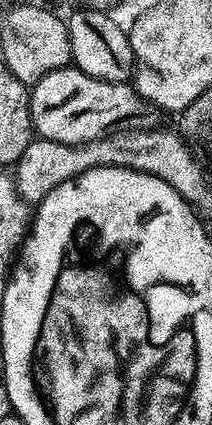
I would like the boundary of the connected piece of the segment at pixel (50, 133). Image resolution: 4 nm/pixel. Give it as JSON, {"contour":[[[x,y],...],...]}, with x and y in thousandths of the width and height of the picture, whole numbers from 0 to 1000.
{"contour":[[[354,158],[236,167],[236,176],[203,181],[175,200],[146,202],[132,224],[132,249],[151,264],[156,306],[203,329],[269,332],[316,341],[406,341],[429,332],[476,329],[533,308],[712,304],[741,292],[736,273],[745,273],[736,249],[665,228],[618,198],[443,186]]]}

